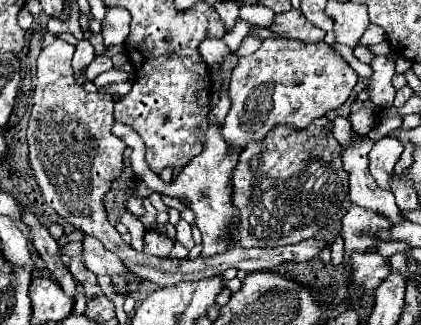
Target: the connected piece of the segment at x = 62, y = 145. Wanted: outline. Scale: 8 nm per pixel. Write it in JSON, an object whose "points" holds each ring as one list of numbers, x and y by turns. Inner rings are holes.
{"points":[[54,40,46,46,38,56,36,66,36,90,34,90,34,106,28,124,28,146,30,146,30,166,42,190,42,196,48,206,52,206,68,224,84,234,96,236,106,250,114,252,128,270,132,270,142,280,150,280,154,284,172,286,178,282,196,282,202,278,210,278,214,274,222,274,228,268,244,270,248,274,260,270,272,270,284,262,310,262,314,260,326,246,332,242,326,240,304,240,292,246,278,248,240,248,230,246,230,250,212,256,212,258,154,258,144,252,136,252,128,246,116,228,108,222,104,196,110,192,114,180,122,174,124,158,122,152,126,144,112,134,114,124,114,100,108,94,86,92,78,82,72,68,72,57,75,46]]}

